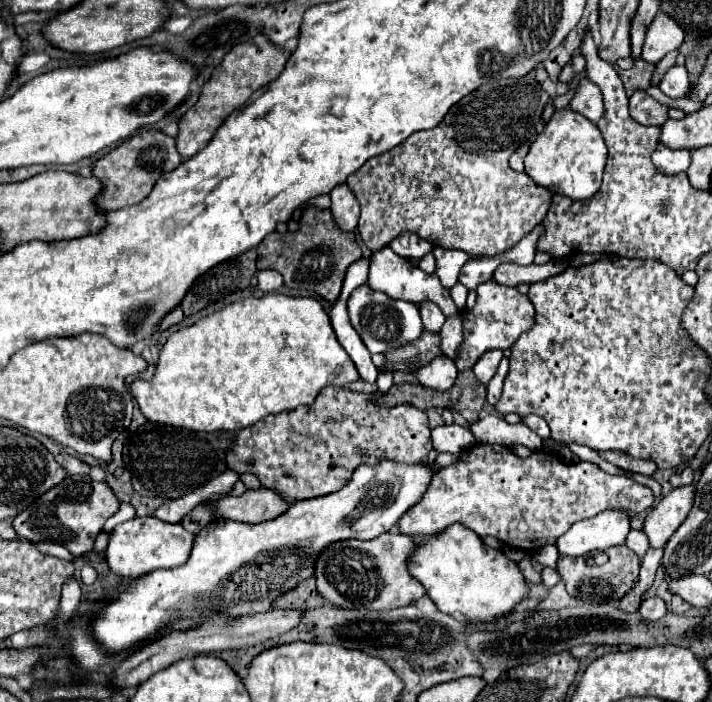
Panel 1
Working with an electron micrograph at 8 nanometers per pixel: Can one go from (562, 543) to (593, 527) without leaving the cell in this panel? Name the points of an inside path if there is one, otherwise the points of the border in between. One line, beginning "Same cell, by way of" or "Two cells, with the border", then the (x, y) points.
Same cell, by way of (577, 533)

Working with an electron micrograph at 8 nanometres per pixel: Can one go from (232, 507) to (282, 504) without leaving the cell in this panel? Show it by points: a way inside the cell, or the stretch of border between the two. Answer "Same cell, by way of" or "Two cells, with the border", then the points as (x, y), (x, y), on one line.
Same cell, by way of (256, 497)

